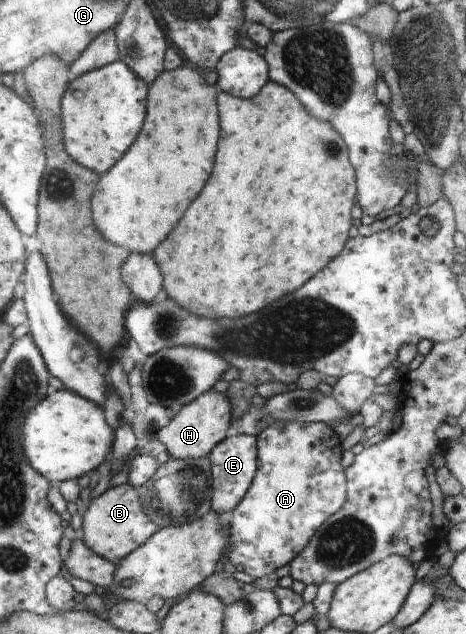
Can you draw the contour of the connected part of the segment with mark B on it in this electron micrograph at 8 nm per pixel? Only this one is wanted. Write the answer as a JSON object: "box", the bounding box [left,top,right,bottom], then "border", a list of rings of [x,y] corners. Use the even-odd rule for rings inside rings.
{"box":[81,483,158,563],"border":[[[130,483],[106,489],[90,504],[83,515],[81,526],[83,543],[98,556],[118,563],[144,544],[158,527],[144,514],[138,492]]]}

